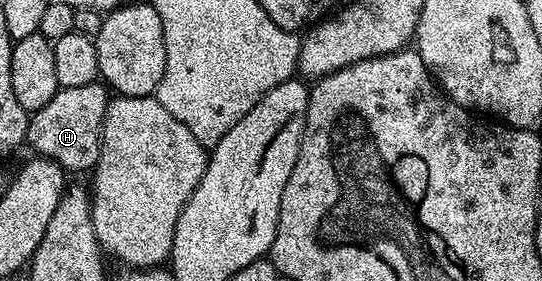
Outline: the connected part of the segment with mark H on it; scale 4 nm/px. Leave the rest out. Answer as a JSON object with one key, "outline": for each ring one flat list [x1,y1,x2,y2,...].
{"outline":[[99,80,82,87,57,89,54,99,50,99,46,107,35,110,29,116,27,148,32,148,33,154,58,163,69,174,87,174,95,170,100,158,100,126,104,123,109,100,109,86]]}

